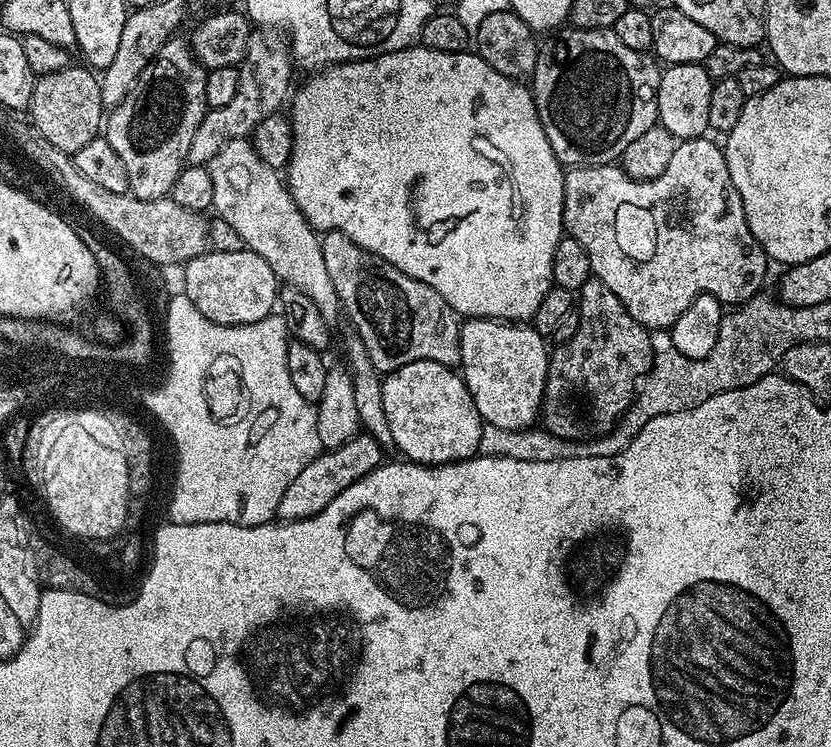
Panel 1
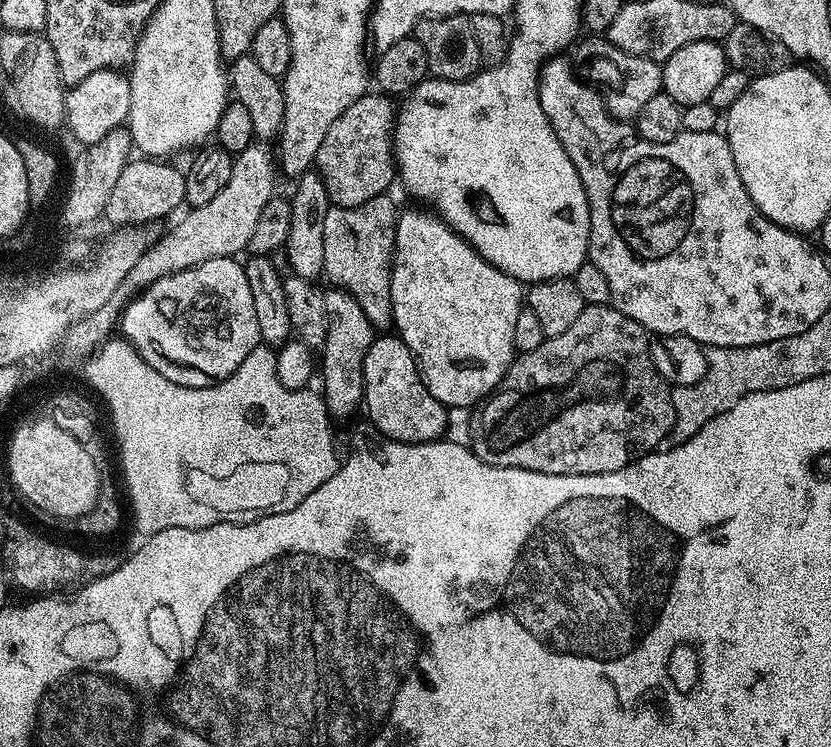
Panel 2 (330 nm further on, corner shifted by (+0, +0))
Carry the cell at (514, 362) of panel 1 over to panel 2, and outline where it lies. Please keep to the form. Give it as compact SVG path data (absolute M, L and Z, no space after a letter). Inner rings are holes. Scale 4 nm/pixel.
M423 207L420 208L408 208L399 213L396 217L396 233L394 234L394 250L392 251L392 273L390 274L390 302L392 303L392 324L394 325L395 331L398 333L401 340L406 342L406 346L416 355L416 362L420 366L420 376L424 379L424 385L430 390L430 394L434 394L434 398L438 398L438 402L442 402L445 408L467 408L471 409L473 406L479 405L481 401L492 395L492 392L502 382L502 378L507 374L508 368L511 366L514 359L514 326L517 325L517 319L519 312L526 307L526 292L522 287L519 280L515 280L510 274L506 274L502 270L498 270L498 266L494 266L490 262L486 262L486 258L482 258L482 254L478 254L468 245L467 240L463 240L458 233L456 233L452 227L444 220L440 219L436 215L435 211L425 210Z

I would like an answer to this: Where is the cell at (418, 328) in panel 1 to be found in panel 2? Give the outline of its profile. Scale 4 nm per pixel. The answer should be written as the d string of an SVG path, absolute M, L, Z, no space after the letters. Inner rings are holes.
M391 195L375 196L370 202L362 202L362 206L349 208L329 207L326 214L326 226L322 230L322 250L324 251L323 275L329 276L337 284L341 293L350 295L358 306L362 306L366 318L370 318L372 327L384 330L392 324L392 303L390 302L390 274L392 273L392 251L394 250L394 234L396 233L396 217L398 207L391 200Z

